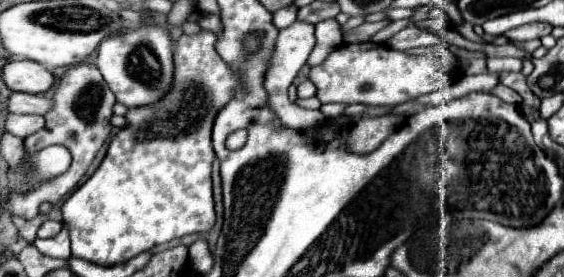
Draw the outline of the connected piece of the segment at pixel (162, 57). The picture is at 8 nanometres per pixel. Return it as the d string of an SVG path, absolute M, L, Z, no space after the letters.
M150 21L150 23L140 25L138 29L130 29L130 31L124 31L120 35L108 37L98 47L96 65L100 67L104 81L108 83L112 93L116 95L116 101L120 101L122 105L140 107L140 105L154 103L170 89L170 83L172 83L172 69L174 67L172 67L172 37L170 37L170 31L168 31L168 27Z

